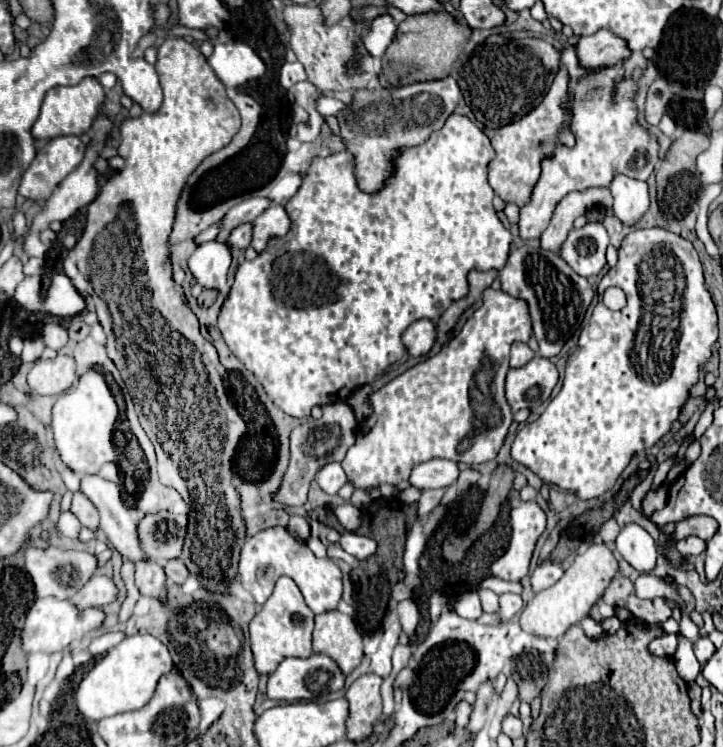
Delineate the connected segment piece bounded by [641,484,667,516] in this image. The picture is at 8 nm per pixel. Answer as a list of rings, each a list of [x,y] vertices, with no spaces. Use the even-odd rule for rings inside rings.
[[[663,484],[657,492],[649,492],[647,496],[645,496],[645,500],[643,500],[643,514],[645,516],[651,516],[653,512],[657,512],[657,510],[661,510],[663,506],[667,504],[667,486]]]

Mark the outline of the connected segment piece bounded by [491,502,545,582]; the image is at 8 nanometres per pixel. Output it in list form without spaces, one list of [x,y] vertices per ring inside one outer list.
[[[521,502],[519,508],[511,510],[511,544],[507,552],[491,564],[491,574],[519,582],[529,574],[529,562],[537,538],[545,530],[545,512],[535,502]]]

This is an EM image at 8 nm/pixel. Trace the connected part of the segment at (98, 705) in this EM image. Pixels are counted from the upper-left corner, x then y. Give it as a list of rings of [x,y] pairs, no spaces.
[[[149,634],[125,638],[119,646],[111,648],[81,680],[75,694],[77,708],[85,718],[100,720],[99,722],[101,718],[107,718],[119,712],[139,710],[155,694],[155,688],[161,676],[165,676],[171,670],[173,670],[173,660],[167,646],[161,640]]]

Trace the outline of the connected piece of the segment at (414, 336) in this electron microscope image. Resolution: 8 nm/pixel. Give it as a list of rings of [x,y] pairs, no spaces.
[[[417,320],[413,322],[405,334],[403,334],[403,344],[407,348],[407,352],[411,356],[425,356],[433,344],[435,344],[435,336],[437,336],[437,326],[433,320]]]

